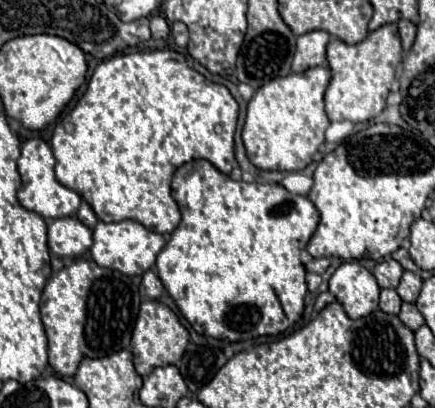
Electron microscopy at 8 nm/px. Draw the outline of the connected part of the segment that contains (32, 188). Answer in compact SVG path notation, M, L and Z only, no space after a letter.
M28 139L22 145L22 155L18 159L18 171L22 175L22 187L18 191L18 201L24 209L34 211L42 215L44 219L70 217L72 213L78 211L78 205L80 205L80 195L56 181L54 165L56 165L56 159L52 155L50 145L44 139Z

